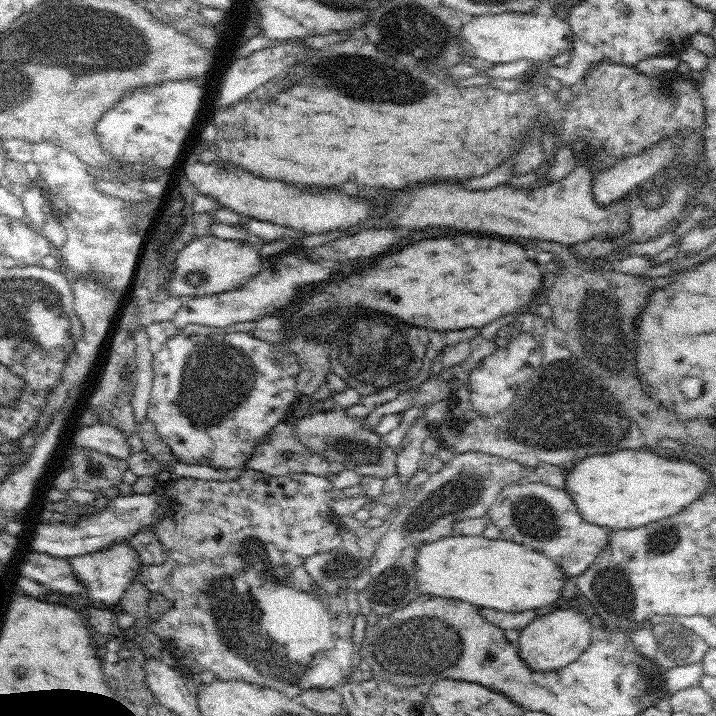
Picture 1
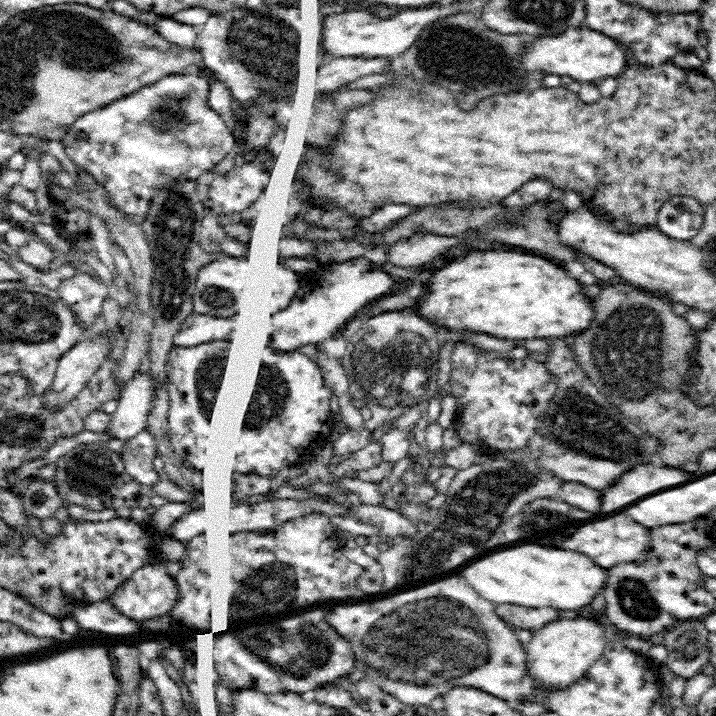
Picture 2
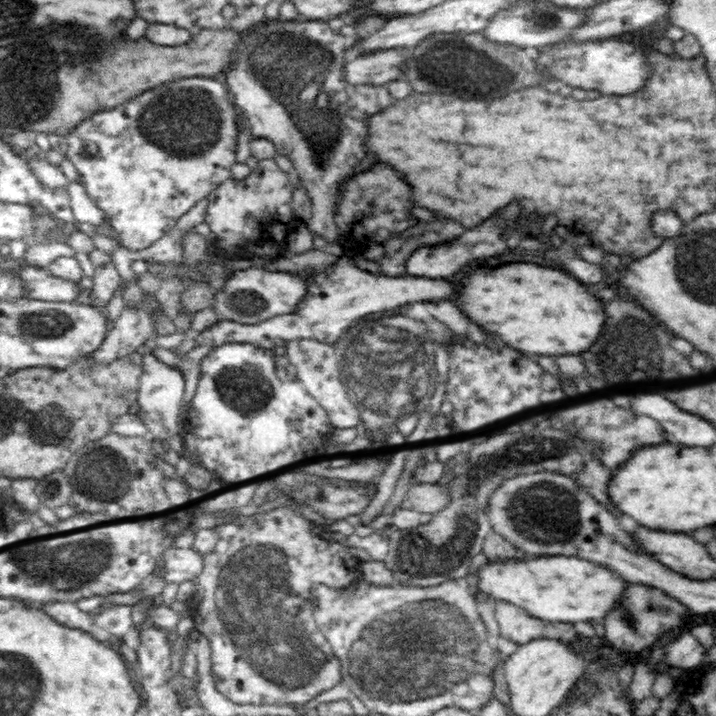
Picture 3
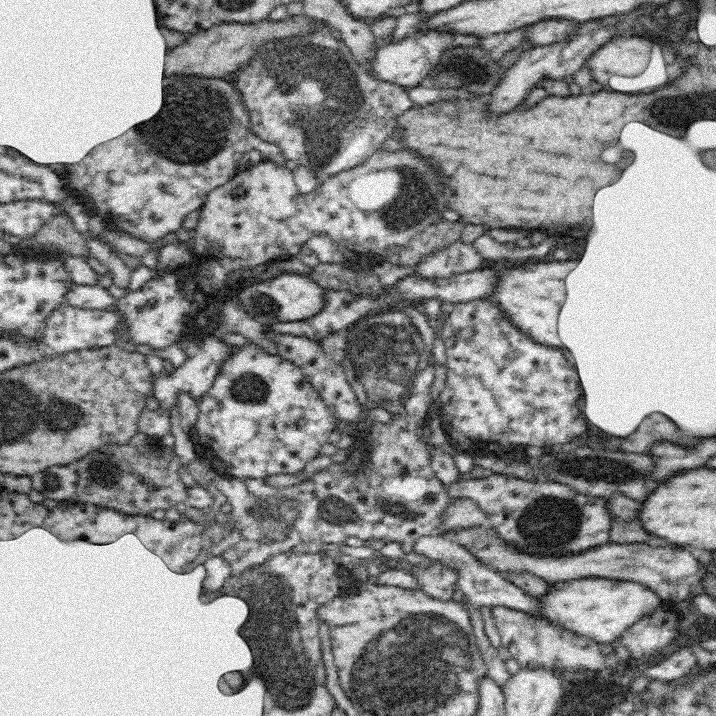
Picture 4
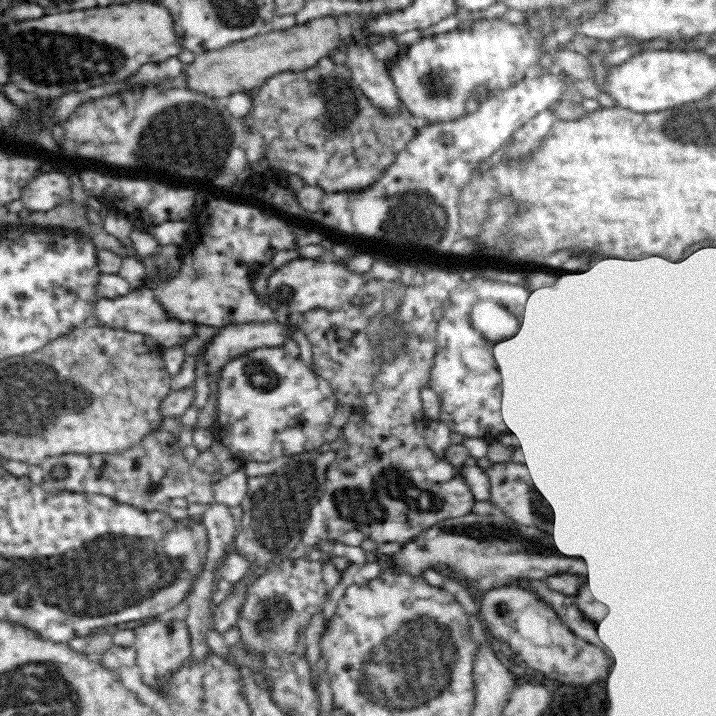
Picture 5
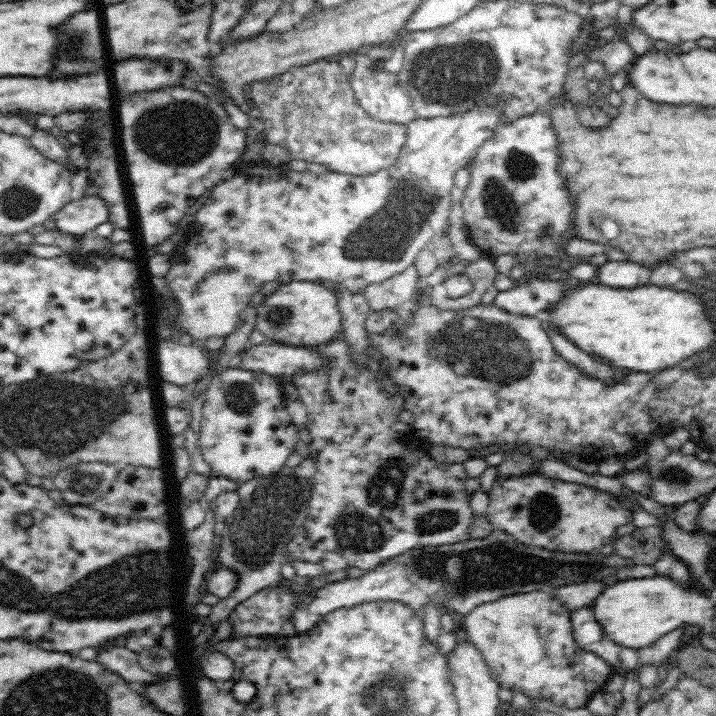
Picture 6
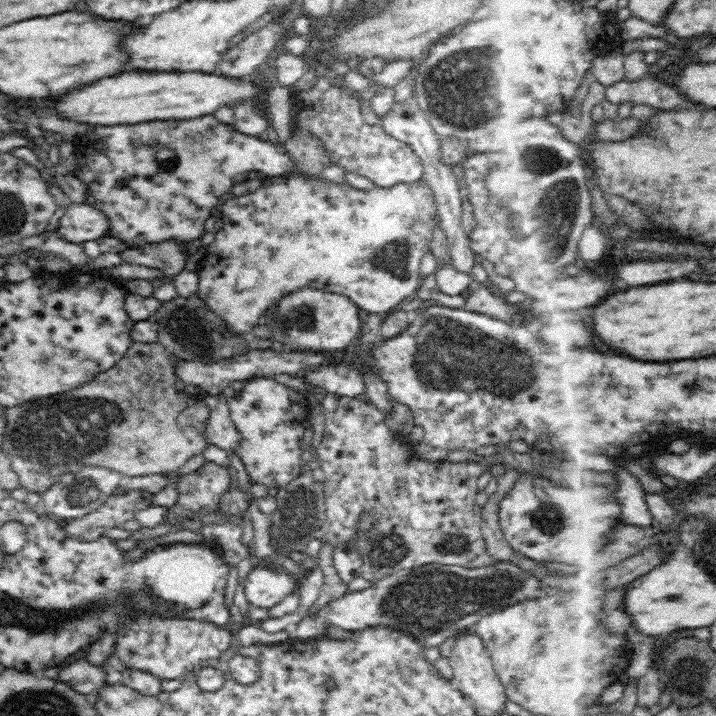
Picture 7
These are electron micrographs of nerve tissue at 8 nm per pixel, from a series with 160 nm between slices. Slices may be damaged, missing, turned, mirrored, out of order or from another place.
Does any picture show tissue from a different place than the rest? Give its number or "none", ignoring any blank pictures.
none

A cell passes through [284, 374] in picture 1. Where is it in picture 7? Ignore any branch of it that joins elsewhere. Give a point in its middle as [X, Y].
[270, 416]

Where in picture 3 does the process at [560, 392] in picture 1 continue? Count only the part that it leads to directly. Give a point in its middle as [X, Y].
[595, 418]

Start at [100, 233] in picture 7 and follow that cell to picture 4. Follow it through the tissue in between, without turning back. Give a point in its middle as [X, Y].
[22, 219]

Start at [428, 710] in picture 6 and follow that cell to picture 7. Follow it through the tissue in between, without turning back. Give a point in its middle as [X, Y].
[390, 712]

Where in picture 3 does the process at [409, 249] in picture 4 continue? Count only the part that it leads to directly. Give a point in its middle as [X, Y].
[397, 250]

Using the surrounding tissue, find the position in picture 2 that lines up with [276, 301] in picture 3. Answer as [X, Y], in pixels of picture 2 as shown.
[289, 305]

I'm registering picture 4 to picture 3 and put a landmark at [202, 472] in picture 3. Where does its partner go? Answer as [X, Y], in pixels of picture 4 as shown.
[199, 463]

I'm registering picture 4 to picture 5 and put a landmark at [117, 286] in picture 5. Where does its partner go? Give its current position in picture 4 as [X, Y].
[113, 307]

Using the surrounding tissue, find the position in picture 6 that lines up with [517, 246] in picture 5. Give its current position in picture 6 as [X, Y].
[514, 226]

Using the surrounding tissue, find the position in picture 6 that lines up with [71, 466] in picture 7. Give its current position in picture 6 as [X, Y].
[85, 455]

